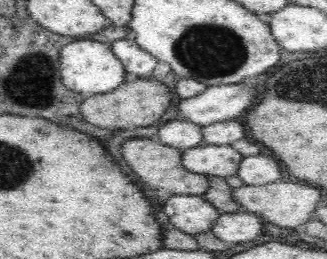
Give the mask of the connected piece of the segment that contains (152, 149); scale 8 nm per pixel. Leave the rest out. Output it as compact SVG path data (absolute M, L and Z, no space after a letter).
M137 138L127 140L121 148L127 164L133 168L133 172L139 176L139 180L152 190L159 193L170 193L171 195L203 196L209 190L209 177L207 174L197 174L187 170L183 166L183 151L171 148L154 138Z

